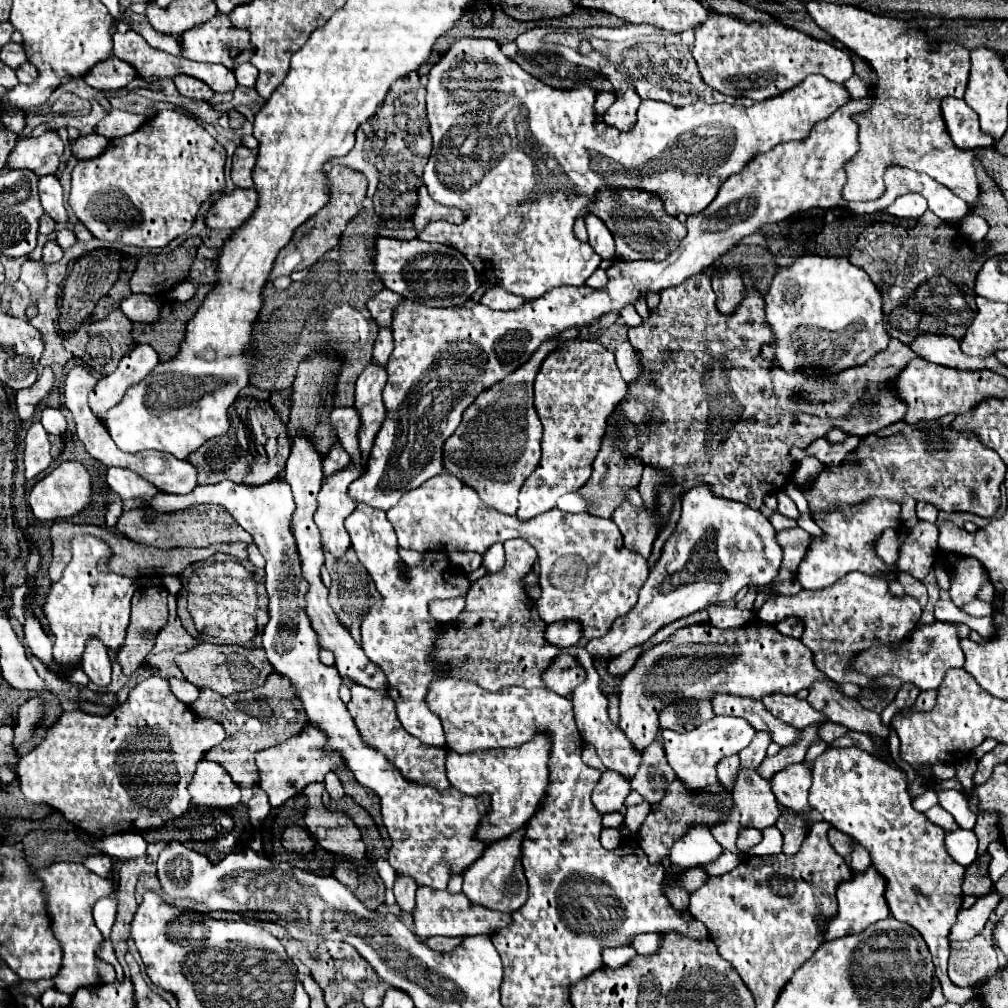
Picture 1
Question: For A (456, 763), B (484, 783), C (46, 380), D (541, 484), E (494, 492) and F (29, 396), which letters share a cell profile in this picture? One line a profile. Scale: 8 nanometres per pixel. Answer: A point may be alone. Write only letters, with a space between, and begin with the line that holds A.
A B
C F
D
E

